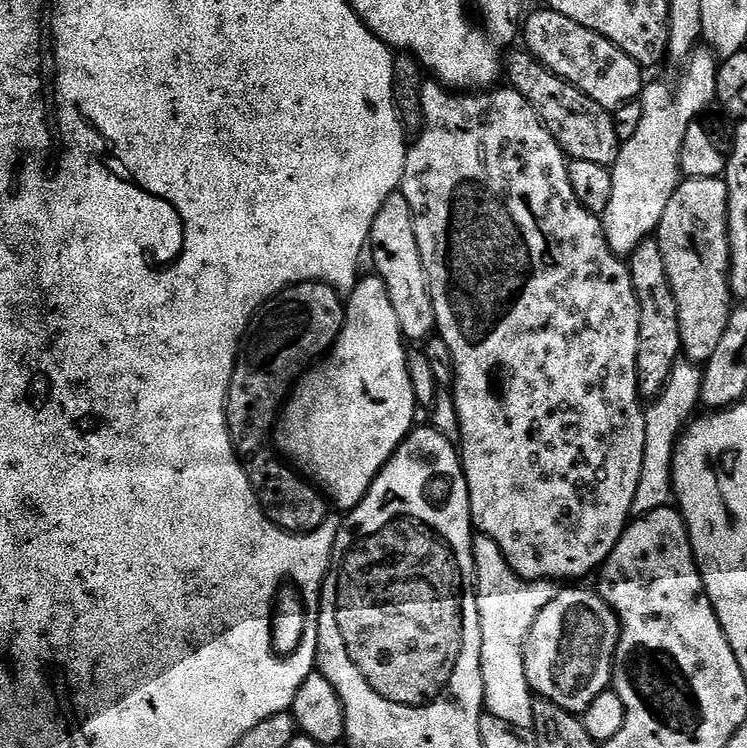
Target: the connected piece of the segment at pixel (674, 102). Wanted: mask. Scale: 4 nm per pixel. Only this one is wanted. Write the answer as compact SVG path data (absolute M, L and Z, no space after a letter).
M700 46L681 67L684 69L681 70L676 84L645 83L644 91L641 92L638 101L642 110L642 120L638 122L638 130L634 130L634 138L621 143L618 158L611 166L610 202L606 202L606 210L602 214L604 237L610 246L610 250L615 252L617 256L621 258L631 257L636 247L642 241L649 239L662 222L662 214L666 214L666 202L670 202L674 190L680 185L682 179L680 170L682 138L686 134L686 130L690 130L690 126L701 119L700 115L708 107L713 107L716 98L717 67L718 57L716 53L707 46Z

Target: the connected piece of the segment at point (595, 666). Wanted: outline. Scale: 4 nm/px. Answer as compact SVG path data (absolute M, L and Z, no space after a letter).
M568 586L557 591L556 597L534 618L524 647L524 665L528 687L539 699L549 700L562 710L582 714L598 698L609 691L612 683L614 652L600 644L596 620L612 620L610 605L595 591L587 592L584 586Z

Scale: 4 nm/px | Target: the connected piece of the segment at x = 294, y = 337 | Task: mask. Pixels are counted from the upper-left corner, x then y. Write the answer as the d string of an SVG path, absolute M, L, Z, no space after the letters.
M313 282L286 288L253 316L252 323L249 324L248 331L240 342L240 351L236 353L236 365L228 387L226 409L232 445L236 448L236 454L244 465L266 518L270 518L270 522L274 522L287 532L303 534L318 530L318 526L322 526L324 519L330 515L330 504L309 481L293 471L274 451L274 429L282 411L282 405L287 401L296 381L336 343L344 325L345 307L341 293L331 288L329 284Z

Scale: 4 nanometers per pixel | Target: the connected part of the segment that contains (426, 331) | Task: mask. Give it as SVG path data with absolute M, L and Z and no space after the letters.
M397 190L393 196L386 198L386 202L382 202L382 210L378 210L378 218L374 218L368 243L370 256L372 252L372 264L376 267L373 268L375 275L382 278L390 294L390 302L394 302L394 314L398 314L398 326L405 341L427 341L436 327L433 287L418 250L418 238L414 234L414 214L403 192Z

